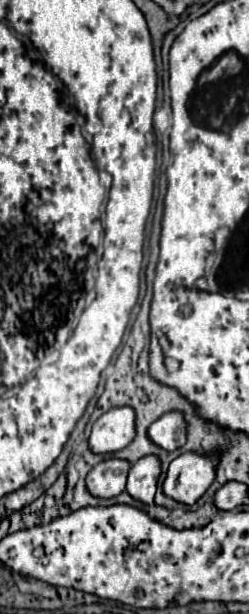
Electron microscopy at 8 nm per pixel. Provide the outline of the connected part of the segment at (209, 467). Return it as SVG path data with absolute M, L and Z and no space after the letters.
M185 452L177 456L167 470L163 492L177 502L193 504L215 480L219 456L219 452L207 452L205 456L197 452Z

